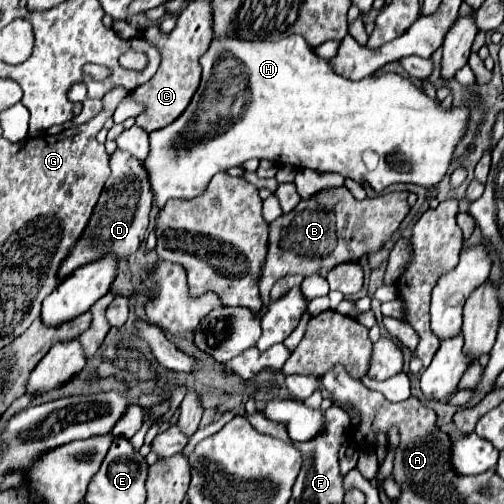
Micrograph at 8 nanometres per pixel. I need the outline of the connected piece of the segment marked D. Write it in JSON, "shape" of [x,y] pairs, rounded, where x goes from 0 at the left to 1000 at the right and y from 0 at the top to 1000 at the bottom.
{"shape":[[[230,296],[218,308],[218,331],[222,331],[222,347],[206,367],[206,379],[175,442],[175,454],[167,458],[167,470],[159,470],[151,494],[135,506],[135,514],[119,530],[119,554],[135,550],[147,534],[171,522],[183,522],[214,502],[230,502],[238,514],[254,510],[286,478],[290,450],[294,450],[294,427],[302,415],[302,395],[306,395],[306,383],[294,359],[294,339],[278,315],[238,296]]]}

